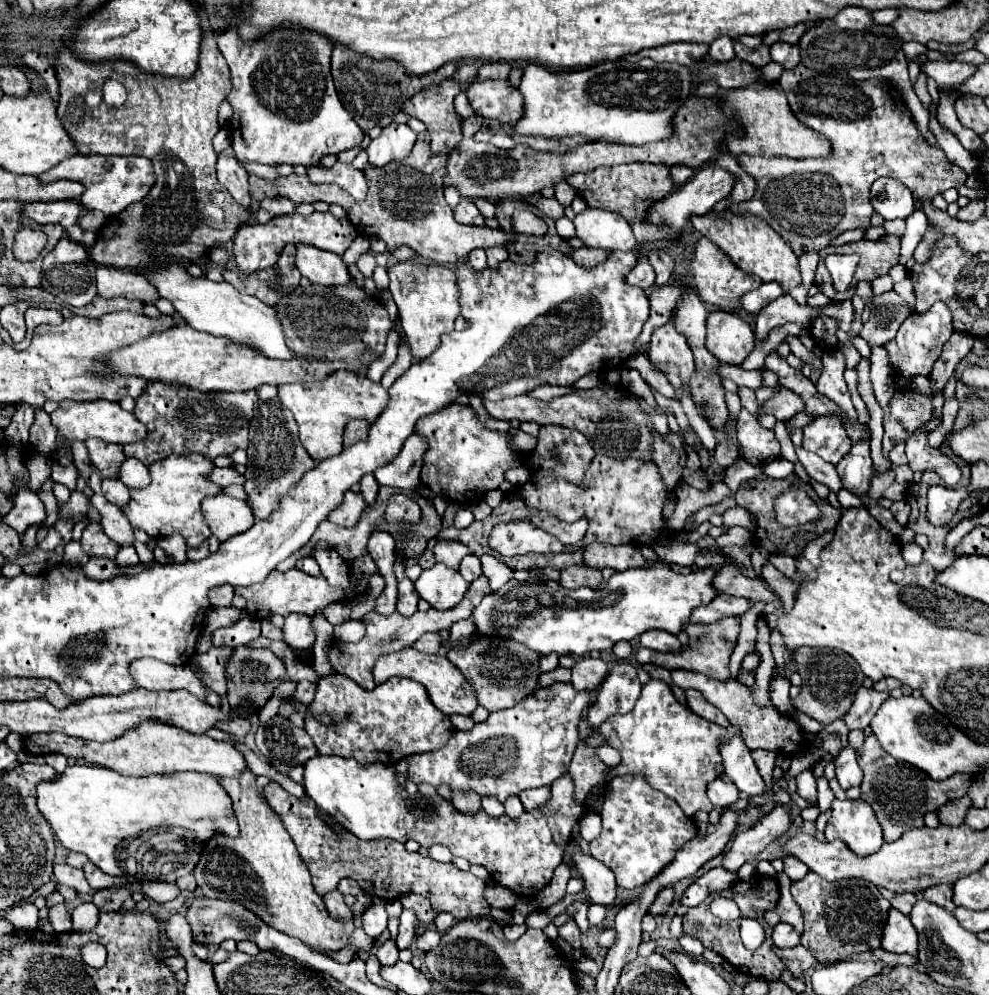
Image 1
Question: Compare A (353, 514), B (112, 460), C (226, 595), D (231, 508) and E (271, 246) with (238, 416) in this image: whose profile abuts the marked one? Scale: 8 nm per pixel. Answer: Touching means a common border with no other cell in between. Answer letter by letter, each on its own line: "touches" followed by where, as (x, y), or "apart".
A: apart
B: touches (123, 451)
C: apart
D: apart
E: apart

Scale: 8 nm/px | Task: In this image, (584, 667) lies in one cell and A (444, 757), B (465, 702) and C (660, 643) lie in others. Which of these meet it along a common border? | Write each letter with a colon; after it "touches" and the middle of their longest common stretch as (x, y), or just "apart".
A: touches (579, 689)
B: apart
C: apart

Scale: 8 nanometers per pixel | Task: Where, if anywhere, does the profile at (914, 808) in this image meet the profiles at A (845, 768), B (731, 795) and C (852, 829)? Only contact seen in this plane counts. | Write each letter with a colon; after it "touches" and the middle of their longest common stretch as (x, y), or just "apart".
A: touches (860, 767)
B: apart
C: touches (874, 817)

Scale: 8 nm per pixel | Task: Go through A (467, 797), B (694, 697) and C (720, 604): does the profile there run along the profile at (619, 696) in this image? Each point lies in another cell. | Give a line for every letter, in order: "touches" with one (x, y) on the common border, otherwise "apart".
A: apart
B: apart
C: apart

